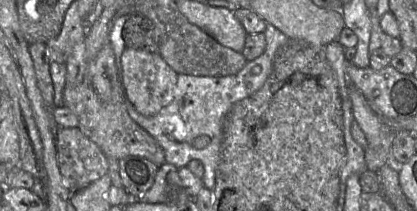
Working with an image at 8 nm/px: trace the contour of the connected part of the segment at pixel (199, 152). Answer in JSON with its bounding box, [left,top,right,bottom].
[125,22,290,190]

